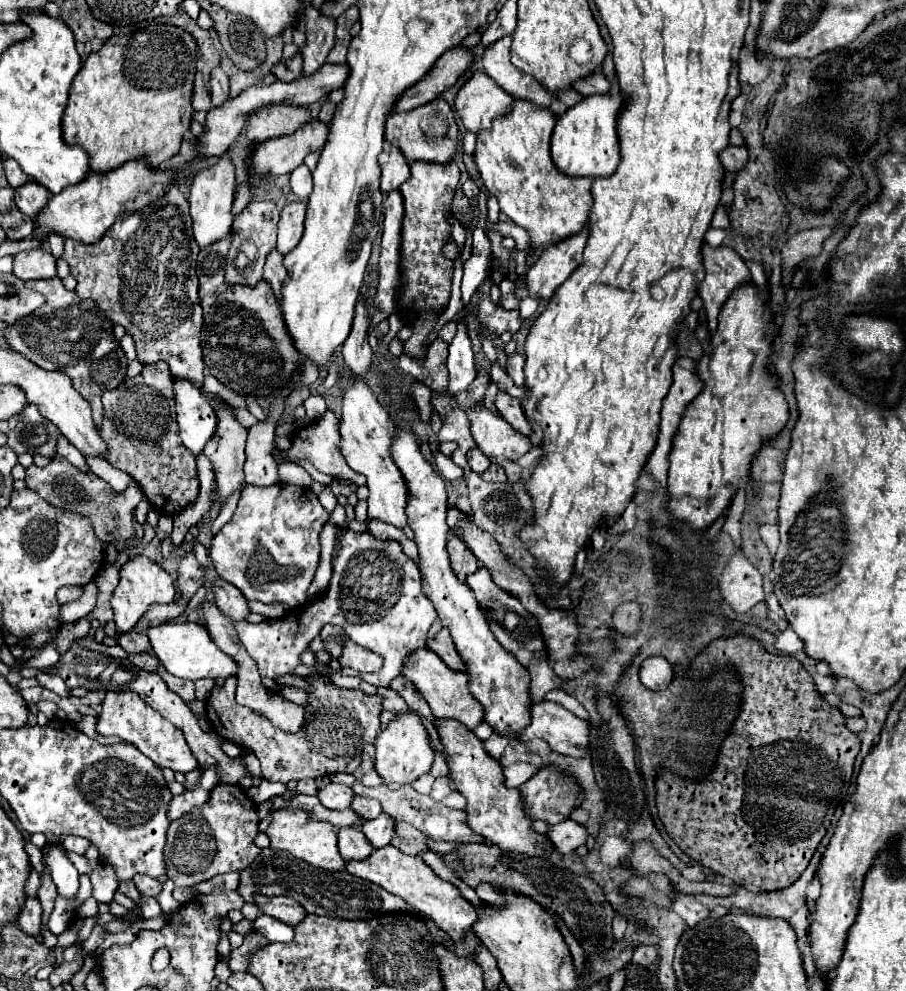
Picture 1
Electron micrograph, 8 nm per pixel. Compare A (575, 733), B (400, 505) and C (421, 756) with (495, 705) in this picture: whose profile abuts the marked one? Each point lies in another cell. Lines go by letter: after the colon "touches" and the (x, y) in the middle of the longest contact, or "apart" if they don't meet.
A: touches (528, 723)
B: touches (401, 473)
C: apart

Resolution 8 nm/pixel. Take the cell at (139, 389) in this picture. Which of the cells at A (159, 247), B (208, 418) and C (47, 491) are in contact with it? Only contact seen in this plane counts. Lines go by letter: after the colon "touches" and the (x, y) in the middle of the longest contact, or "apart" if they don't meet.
A: touches (164, 362)
B: touches (177, 422)
C: touches (138, 487)

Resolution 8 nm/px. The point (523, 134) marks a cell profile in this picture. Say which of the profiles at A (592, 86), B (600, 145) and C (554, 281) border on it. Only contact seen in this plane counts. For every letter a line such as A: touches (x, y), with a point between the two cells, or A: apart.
A: apart
B: touches (554, 163)
C: touches (562, 240)

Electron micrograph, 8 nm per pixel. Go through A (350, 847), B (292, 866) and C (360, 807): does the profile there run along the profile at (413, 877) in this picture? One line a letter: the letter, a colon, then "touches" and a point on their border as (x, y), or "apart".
A: touches (363, 858)
B: touches (384, 889)
C: apart

